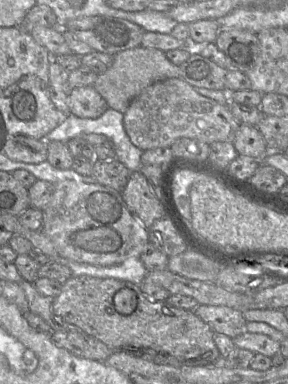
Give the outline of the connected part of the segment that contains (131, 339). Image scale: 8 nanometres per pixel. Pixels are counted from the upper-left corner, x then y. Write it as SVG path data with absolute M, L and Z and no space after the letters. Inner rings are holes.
M72 276L53 298L52 309L64 322L76 326L80 332L101 341L113 351L130 352L156 364L181 368L213 365L221 359L214 342L214 331L194 310L151 300L139 285L130 281Z

